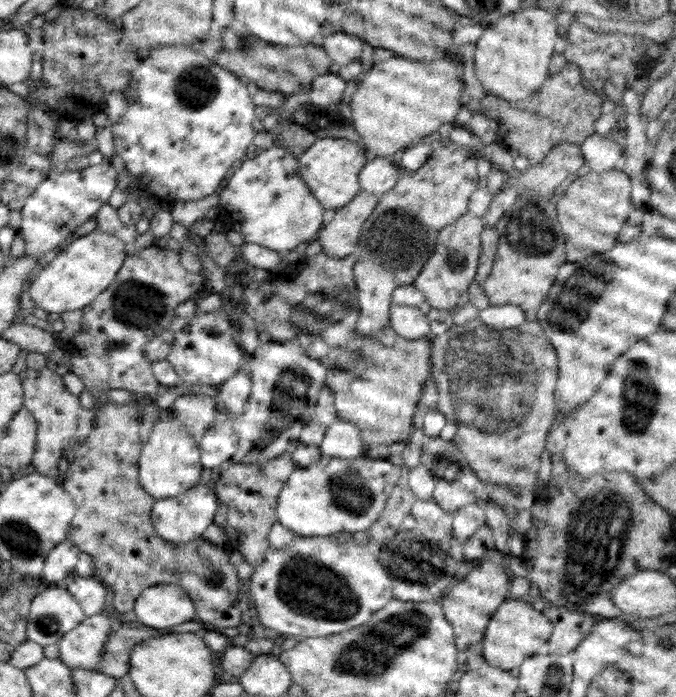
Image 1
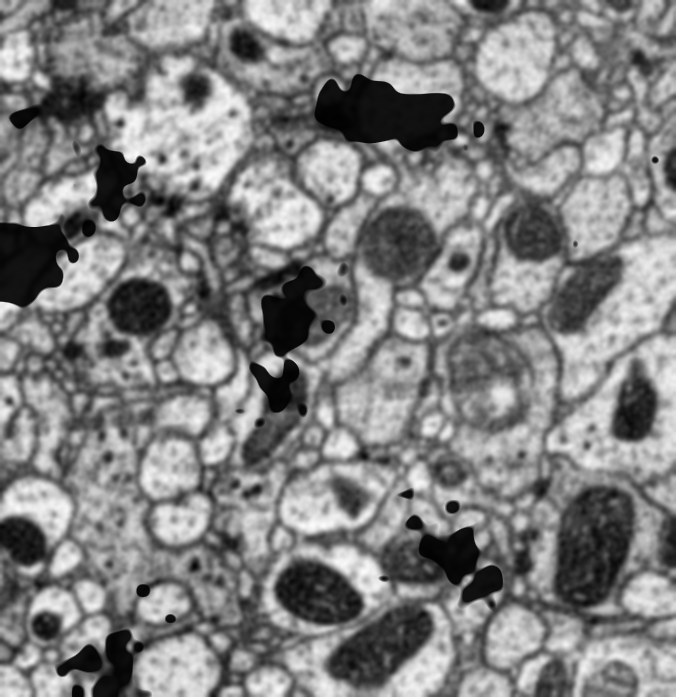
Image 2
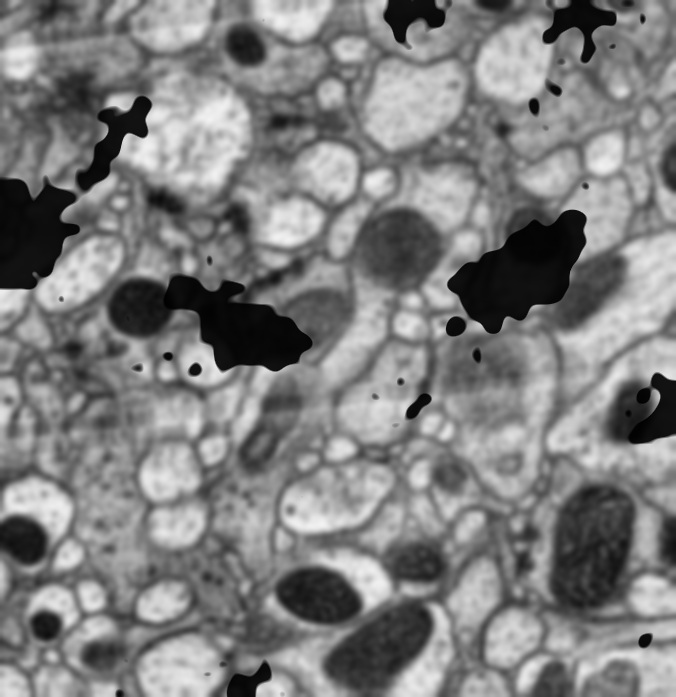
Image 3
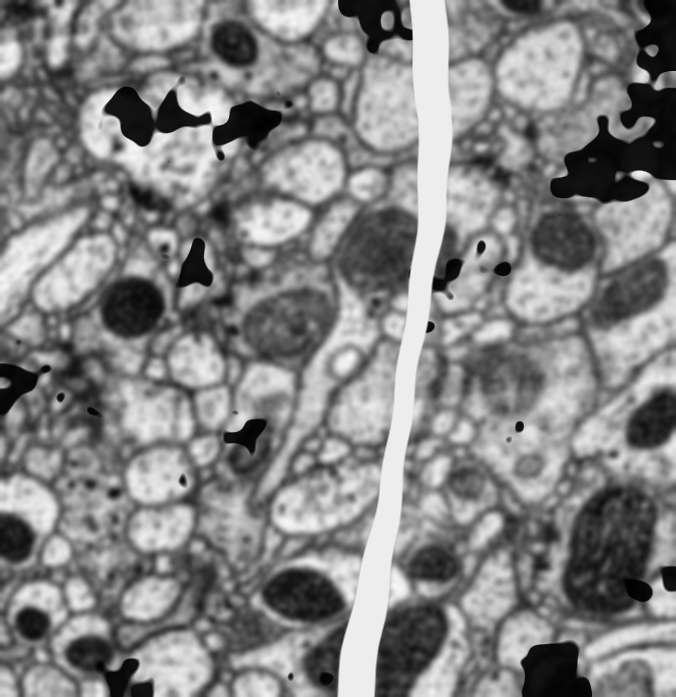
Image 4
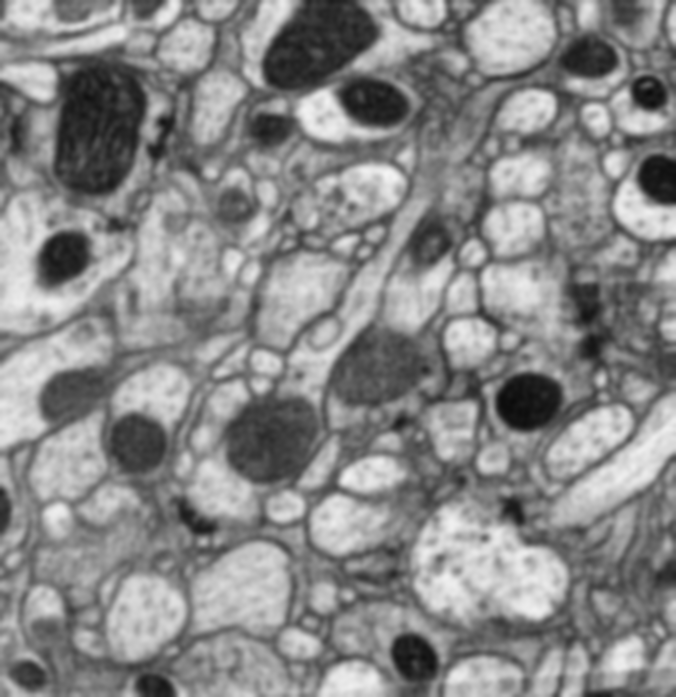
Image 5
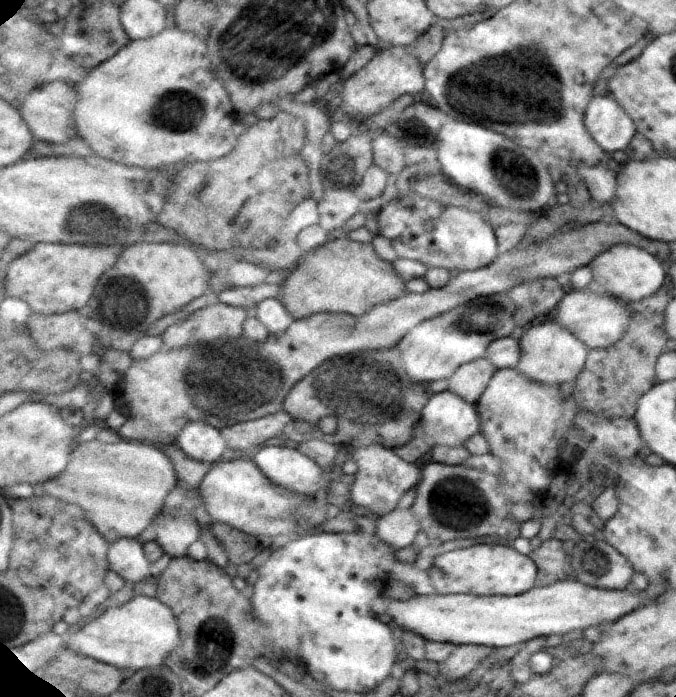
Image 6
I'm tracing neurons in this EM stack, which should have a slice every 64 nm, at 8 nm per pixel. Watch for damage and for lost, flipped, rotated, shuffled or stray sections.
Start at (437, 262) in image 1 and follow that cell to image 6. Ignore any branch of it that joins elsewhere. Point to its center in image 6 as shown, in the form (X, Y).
(214, 320)

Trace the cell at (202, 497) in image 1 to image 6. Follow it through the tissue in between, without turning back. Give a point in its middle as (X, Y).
(599, 320)

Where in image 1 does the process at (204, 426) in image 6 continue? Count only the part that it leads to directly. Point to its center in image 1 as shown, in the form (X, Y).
(380, 176)

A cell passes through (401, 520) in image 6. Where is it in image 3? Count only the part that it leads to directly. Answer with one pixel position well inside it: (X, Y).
(176, 241)

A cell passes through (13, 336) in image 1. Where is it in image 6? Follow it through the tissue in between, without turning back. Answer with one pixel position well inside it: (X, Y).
(553, 565)

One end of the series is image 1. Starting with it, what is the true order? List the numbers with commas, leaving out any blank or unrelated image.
1, 2, 3, 4, 5, 6

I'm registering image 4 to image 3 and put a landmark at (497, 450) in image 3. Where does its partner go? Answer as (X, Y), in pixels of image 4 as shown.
(518, 452)

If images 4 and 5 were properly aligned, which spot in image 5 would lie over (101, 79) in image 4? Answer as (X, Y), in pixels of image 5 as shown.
(537, 629)

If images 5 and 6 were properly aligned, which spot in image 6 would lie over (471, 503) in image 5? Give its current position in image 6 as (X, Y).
(352, 551)

